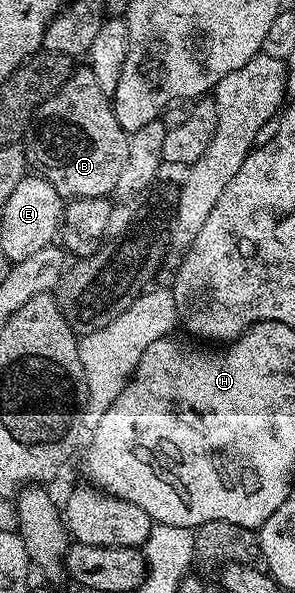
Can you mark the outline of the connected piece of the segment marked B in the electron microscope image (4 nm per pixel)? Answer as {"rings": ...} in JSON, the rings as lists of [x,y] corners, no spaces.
{"rings":[[[72,69],[71,78],[65,80],[61,89],[40,102],[25,130],[25,149],[30,169],[37,172],[38,177],[49,180],[49,184],[57,188],[64,200],[108,197],[110,190],[118,187],[121,172],[129,159],[130,137],[121,124],[117,124],[112,99],[101,92],[101,84],[97,84],[97,76],[93,76],[91,69],[82,69]]]}

